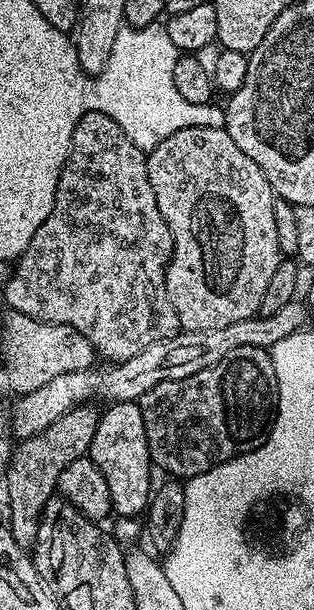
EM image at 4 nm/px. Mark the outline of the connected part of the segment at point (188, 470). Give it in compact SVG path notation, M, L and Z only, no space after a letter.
M240 347L220 363L196 371L183 381L165 381L156 383L138 400L140 415L144 415L144 431L150 452L151 462L158 465L174 479L189 479L207 473L213 465L219 465L239 457L241 453L250 453L260 447L272 424L276 412L278 380L269 352L260 347Z

